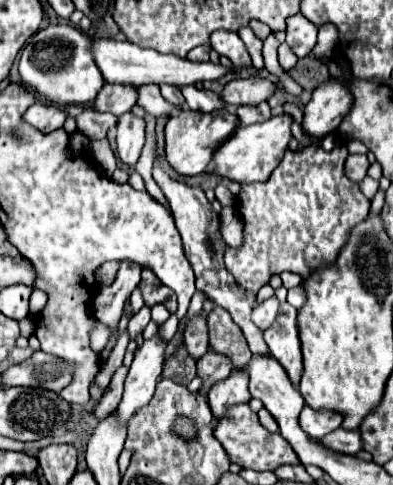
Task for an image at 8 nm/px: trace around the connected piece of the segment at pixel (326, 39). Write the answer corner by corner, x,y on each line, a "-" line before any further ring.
327,24
319,30
319,38
317,38
317,44
313,48
313,52
309,54
309,58
313,60
323,60
323,58
331,58
333,52
335,52
335,46
337,46
337,28

